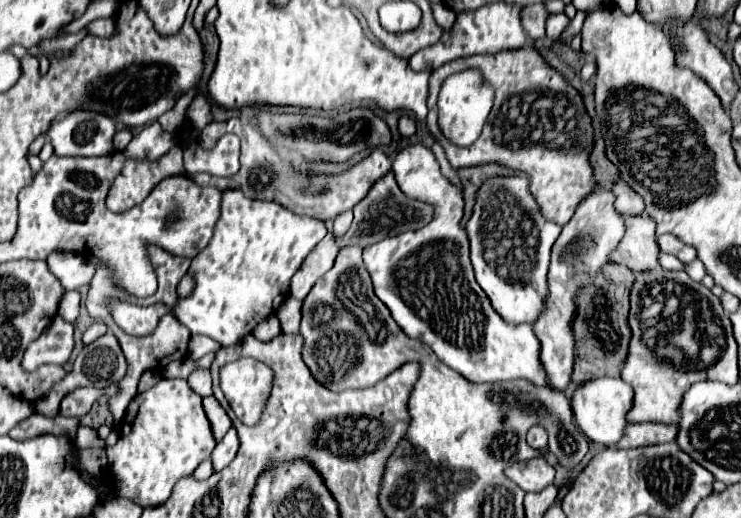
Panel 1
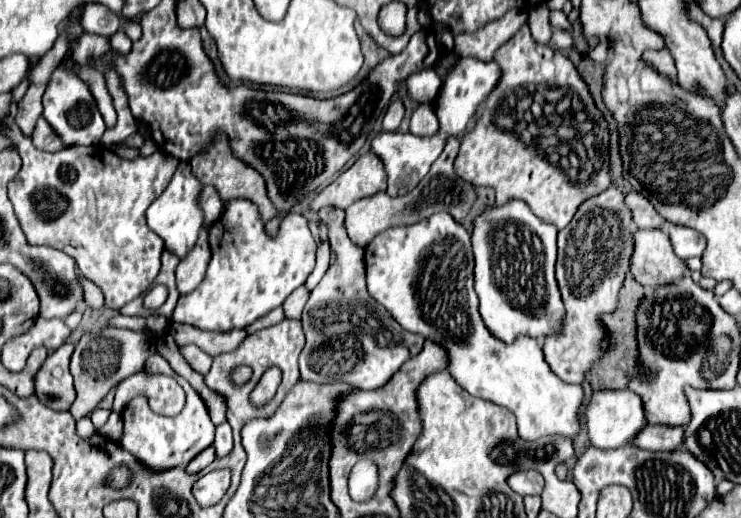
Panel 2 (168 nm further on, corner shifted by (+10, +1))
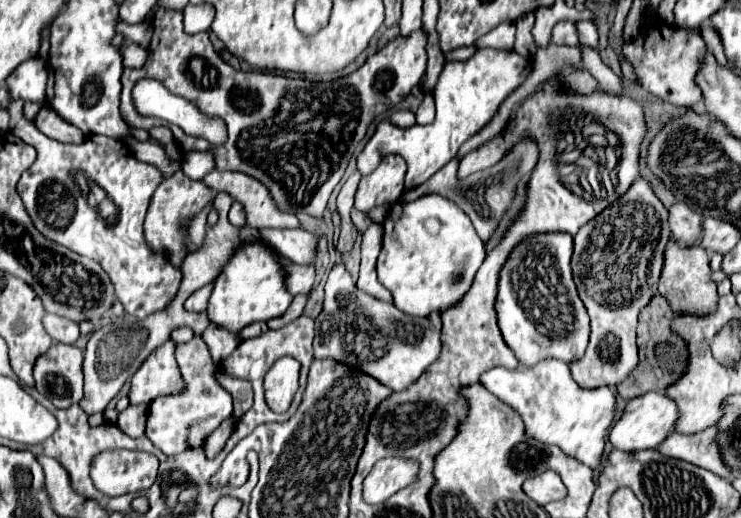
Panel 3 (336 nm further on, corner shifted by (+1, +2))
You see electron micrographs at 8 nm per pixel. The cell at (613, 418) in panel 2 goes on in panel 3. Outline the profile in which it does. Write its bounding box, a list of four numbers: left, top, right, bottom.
[611,391,679,451]

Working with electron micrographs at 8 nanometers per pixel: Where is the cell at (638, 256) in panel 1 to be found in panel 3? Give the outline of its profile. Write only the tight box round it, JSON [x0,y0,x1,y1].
[659,239,717,315]

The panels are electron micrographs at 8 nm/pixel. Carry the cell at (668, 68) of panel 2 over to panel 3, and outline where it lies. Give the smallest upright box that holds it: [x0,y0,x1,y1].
[623,13,705,107]

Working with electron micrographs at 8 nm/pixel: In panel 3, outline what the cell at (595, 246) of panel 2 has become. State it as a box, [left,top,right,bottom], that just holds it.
[571,179,669,389]

